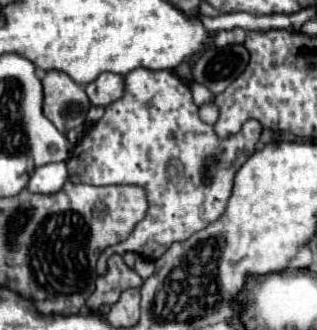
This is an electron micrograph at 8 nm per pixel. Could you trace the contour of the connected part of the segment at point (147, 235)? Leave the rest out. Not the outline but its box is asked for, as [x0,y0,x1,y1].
[67,68,261,276]

